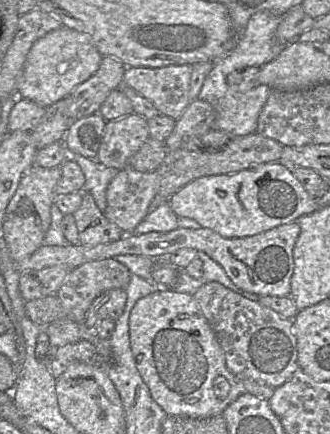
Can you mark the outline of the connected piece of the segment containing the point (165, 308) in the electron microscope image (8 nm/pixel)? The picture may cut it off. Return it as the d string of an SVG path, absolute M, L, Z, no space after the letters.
M158 288L140 298L129 318L131 351L154 401L168 415L208 417L222 414L242 394L268 400L275 388L236 377L226 366L224 351L191 294Z

